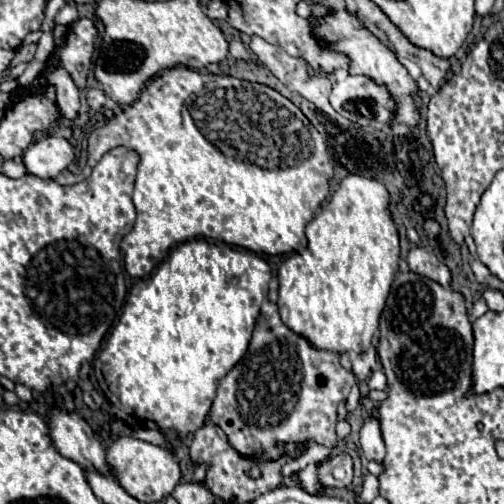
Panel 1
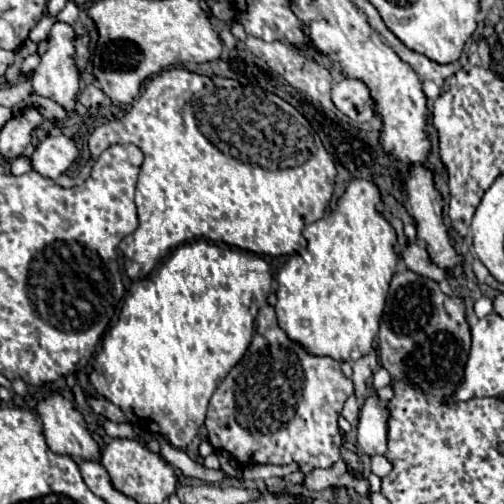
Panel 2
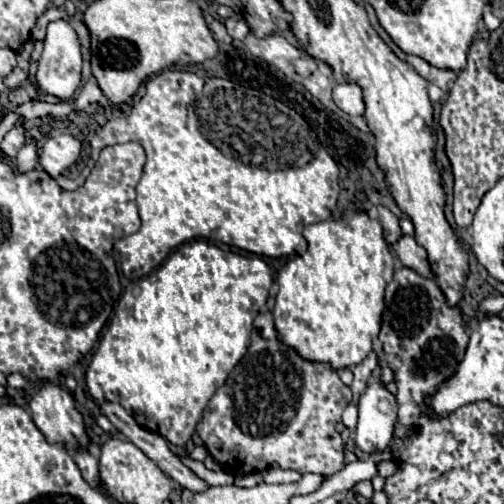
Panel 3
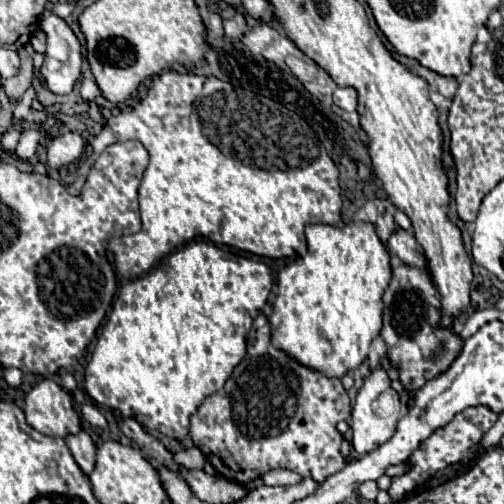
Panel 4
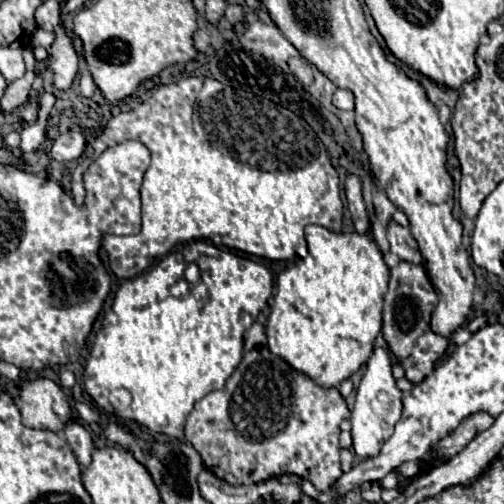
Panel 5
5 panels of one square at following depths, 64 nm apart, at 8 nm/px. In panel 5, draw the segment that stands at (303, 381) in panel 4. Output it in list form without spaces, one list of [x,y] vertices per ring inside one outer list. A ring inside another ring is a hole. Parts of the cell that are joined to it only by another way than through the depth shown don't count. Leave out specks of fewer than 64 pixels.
[[[258,322],[244,336],[242,362],[222,396],[210,392],[194,406],[190,416],[210,416],[214,428],[222,428],[226,456],[218,458],[218,468],[206,470],[232,486],[250,486],[282,474],[296,474],[326,492],[342,476],[338,434],[340,422],[350,418],[344,398],[336,388],[324,390],[312,384],[308,376],[288,368],[284,360],[272,356],[264,326]]]

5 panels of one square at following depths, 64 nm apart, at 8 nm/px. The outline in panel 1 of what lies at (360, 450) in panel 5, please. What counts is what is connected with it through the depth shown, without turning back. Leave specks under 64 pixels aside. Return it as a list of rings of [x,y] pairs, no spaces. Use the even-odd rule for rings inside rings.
[[[368,414],[368,418],[364,420],[364,424],[360,428],[360,446],[362,446],[362,452],[368,460],[384,460],[386,446],[382,440],[380,422],[372,414]]]

